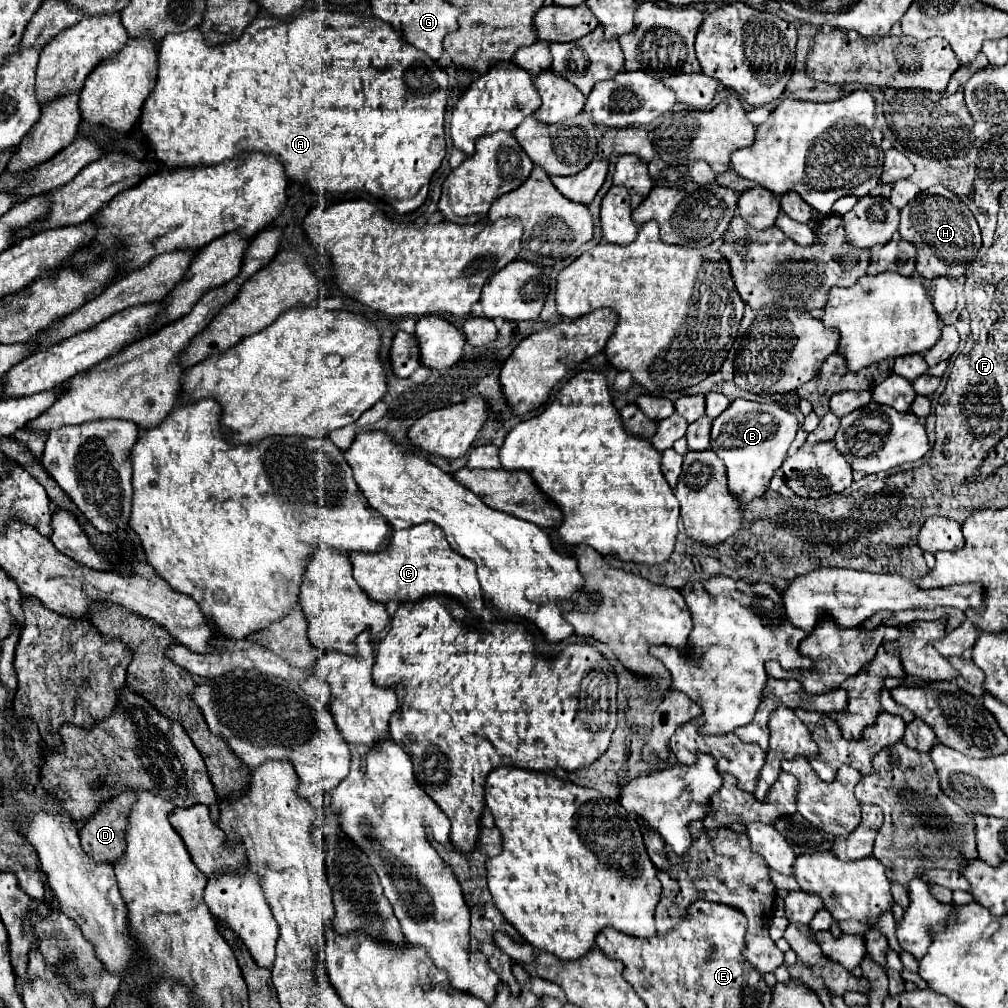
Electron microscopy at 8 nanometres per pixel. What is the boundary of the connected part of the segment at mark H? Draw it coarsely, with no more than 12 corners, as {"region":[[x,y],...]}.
{"region":[[940,185],[900,211],[924,279],[964,275],[980,227]]}

